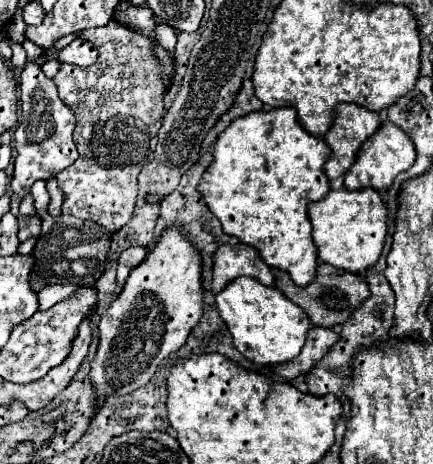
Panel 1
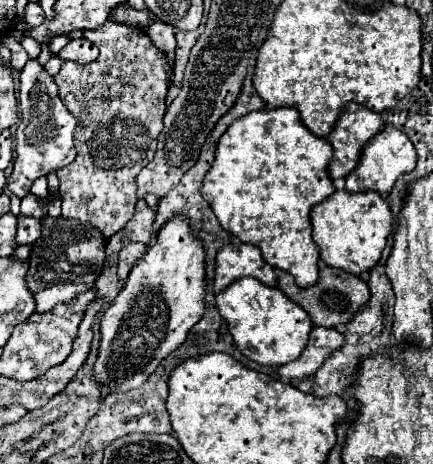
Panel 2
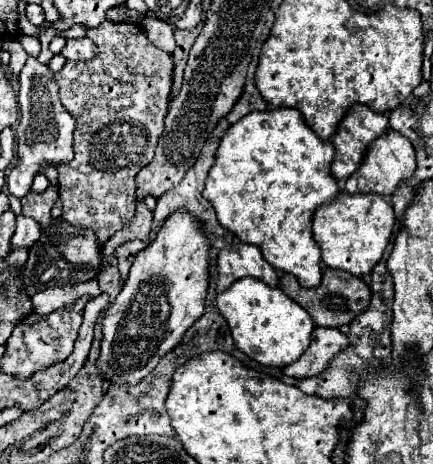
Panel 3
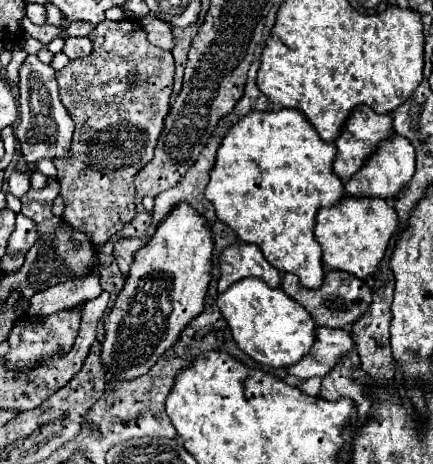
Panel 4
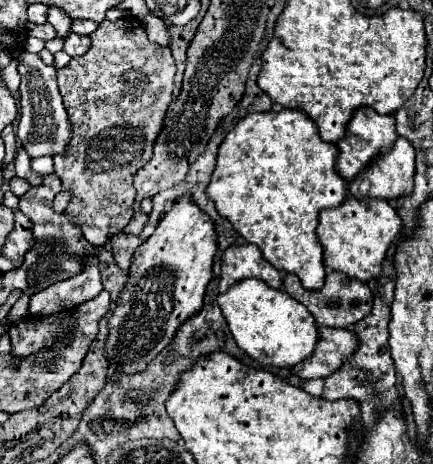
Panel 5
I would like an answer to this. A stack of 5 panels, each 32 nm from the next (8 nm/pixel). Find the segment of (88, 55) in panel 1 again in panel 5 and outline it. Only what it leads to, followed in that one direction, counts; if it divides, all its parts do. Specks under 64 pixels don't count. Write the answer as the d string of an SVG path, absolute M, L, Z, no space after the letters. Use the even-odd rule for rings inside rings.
M68 34L68 38L64 40L64 52L74 56L82 56L84 52L88 52L90 48L90 38L88 36L80 36L80 34Z

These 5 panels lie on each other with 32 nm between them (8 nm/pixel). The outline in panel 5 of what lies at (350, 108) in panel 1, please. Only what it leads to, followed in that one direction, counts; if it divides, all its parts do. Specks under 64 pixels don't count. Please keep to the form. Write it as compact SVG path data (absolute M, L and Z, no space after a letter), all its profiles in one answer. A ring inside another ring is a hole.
M358 108L348 124L348 130L346 130L346 136L338 142L338 148L340 148L340 156L338 156L338 164L336 164L336 170L340 172L340 176L344 176L344 180L354 180L364 168L368 168L372 164L374 158L378 158L380 154L388 154L394 146L398 138L398 132L396 132L396 120L394 116L380 116L374 108Z

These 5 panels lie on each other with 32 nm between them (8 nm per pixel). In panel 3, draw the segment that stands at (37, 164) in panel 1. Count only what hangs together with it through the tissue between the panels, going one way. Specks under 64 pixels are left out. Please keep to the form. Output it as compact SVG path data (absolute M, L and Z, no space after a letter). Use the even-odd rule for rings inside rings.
M28 58L20 72L20 90L18 90L18 104L20 104L20 124L16 128L16 142L18 142L18 164L14 166L12 174L8 176L8 192L14 196L26 196L32 178L40 172L42 162L60 164L74 158L72 152L72 132L76 128L74 118L62 106L58 96L58 84L54 80L54 72L40 64L36 58Z

